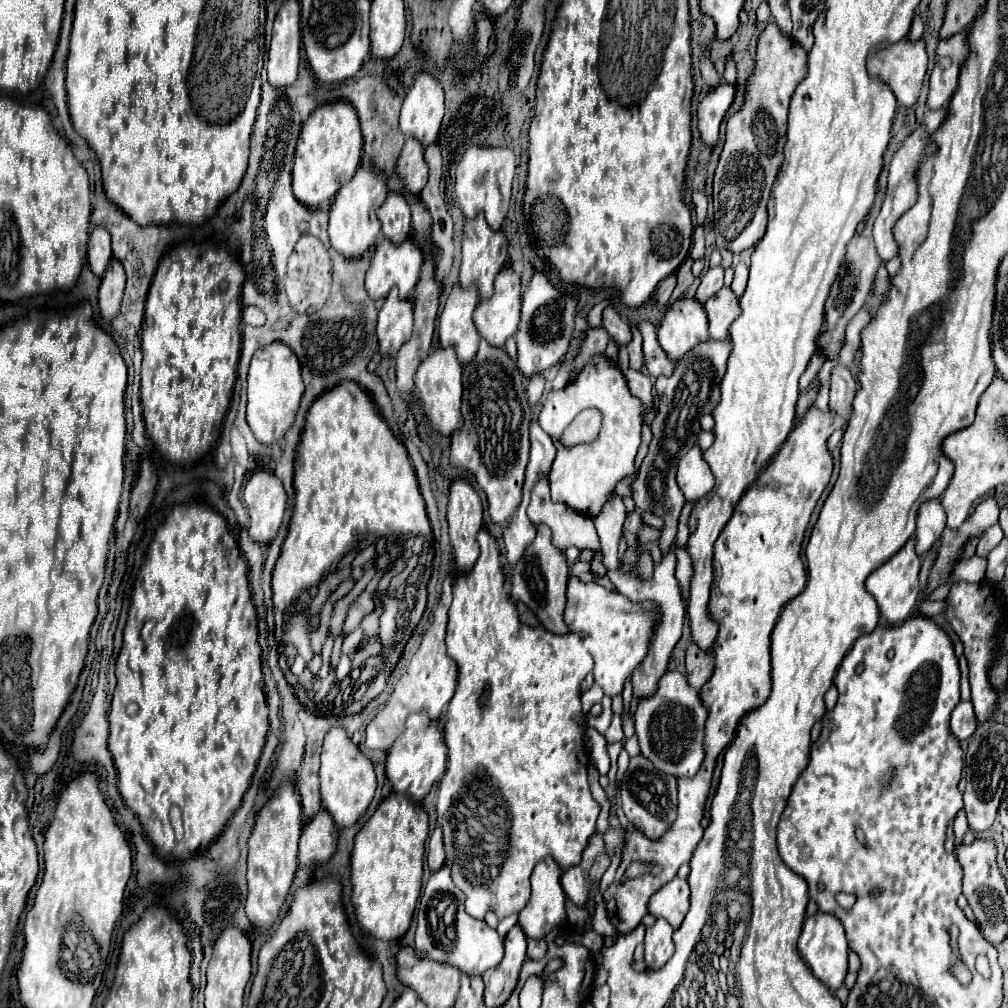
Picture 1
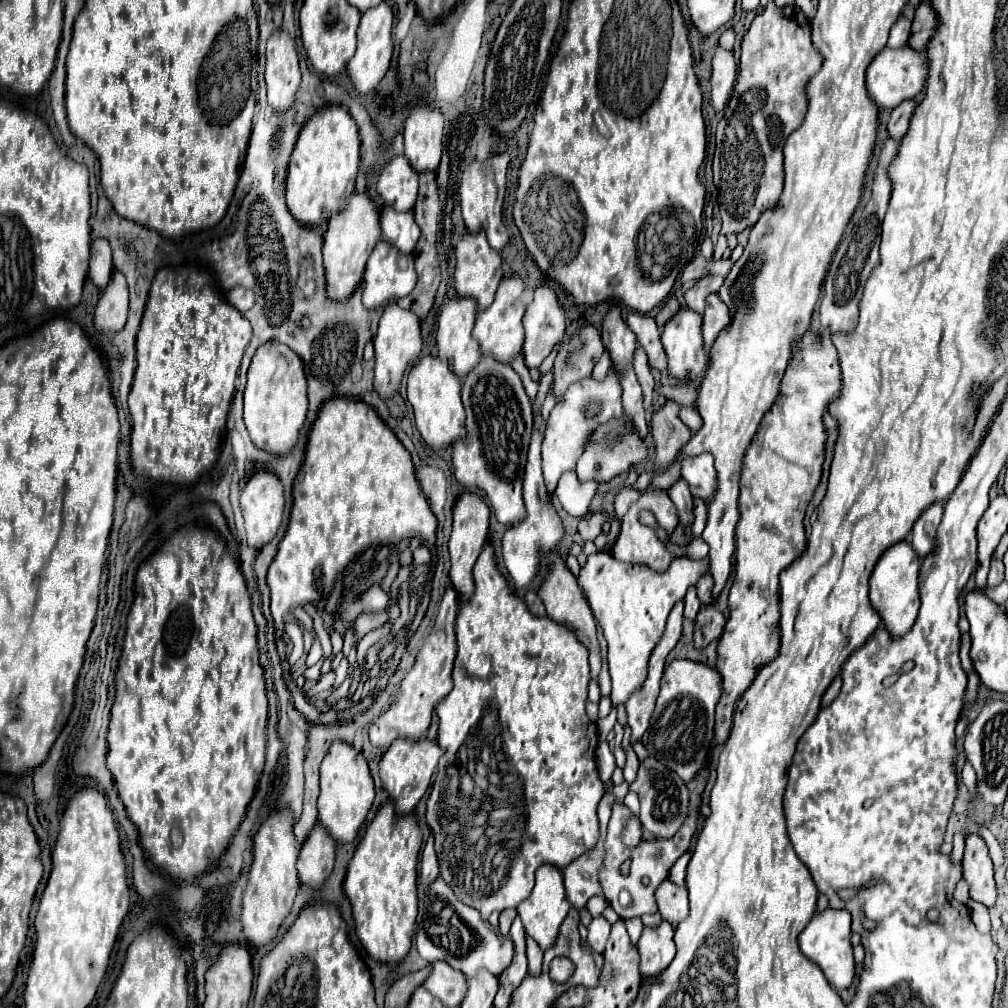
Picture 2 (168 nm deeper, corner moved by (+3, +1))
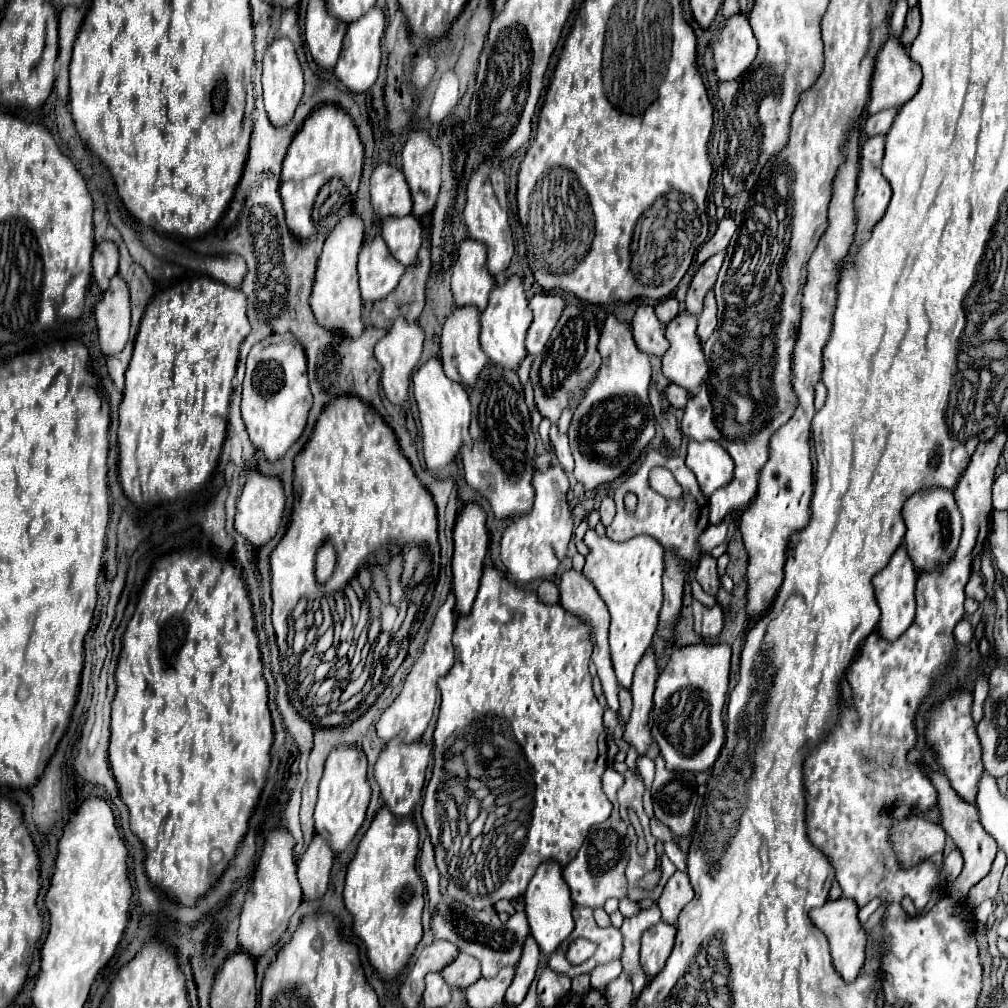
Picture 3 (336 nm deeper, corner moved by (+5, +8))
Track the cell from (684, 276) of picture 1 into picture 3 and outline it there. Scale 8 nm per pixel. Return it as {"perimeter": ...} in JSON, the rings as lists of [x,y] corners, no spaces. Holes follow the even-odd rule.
{"perimeter":[[[673,296],[667,298],[667,300],[663,300],[663,302],[659,302],[655,306],[655,314],[657,314],[657,318],[659,318],[661,324],[667,324],[671,318],[677,316],[677,312],[679,312],[679,302]]]}

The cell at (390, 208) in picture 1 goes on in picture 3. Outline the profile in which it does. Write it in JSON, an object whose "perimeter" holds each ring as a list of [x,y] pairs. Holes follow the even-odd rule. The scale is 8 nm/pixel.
{"perimeter":[[[413,214],[401,218],[387,218],[383,222],[383,240],[391,256],[403,266],[415,266],[417,252],[423,242],[423,226]]]}

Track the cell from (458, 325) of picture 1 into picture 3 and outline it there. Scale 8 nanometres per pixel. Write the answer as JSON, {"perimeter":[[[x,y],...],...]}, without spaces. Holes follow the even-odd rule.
{"perimeter":[[[475,306],[455,308],[445,320],[441,334],[441,362],[447,378],[463,384],[465,388],[471,388],[471,384],[479,380],[479,372],[483,372],[483,368],[489,364],[487,354],[479,344],[479,310]]]}

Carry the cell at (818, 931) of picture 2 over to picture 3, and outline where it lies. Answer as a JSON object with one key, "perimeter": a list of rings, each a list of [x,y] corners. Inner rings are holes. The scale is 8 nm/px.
{"perimeter":[[[837,898],[837,900],[827,900],[821,908],[813,908],[811,910],[811,920],[817,928],[823,930],[823,934],[829,940],[831,946],[831,956],[833,956],[833,964],[835,970],[839,970],[839,974],[843,976],[843,980],[851,982],[859,976],[863,962],[865,962],[865,944],[867,944],[867,934],[857,918],[859,906],[855,906],[855,900],[851,898]]]}

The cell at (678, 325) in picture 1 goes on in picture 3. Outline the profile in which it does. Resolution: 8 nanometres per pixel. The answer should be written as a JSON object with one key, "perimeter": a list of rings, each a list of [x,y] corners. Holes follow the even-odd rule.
{"perimeter":[[[689,312],[677,314],[665,326],[669,350],[663,356],[663,374],[673,384],[685,388],[689,394],[695,394],[707,374],[707,362],[703,356],[701,340],[697,338],[695,330],[697,316]]]}

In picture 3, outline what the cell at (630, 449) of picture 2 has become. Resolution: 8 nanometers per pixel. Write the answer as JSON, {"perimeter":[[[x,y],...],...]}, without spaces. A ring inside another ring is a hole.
{"perimeter":[[[609,316],[599,336],[599,352],[603,356],[601,370],[585,390],[569,426],[569,442],[575,458],[573,474],[585,490],[595,490],[601,484],[621,478],[637,464],[655,436],[655,418],[649,402],[651,364],[649,356],[637,348],[631,328]],[[601,458],[611,464],[601,464]]]}

